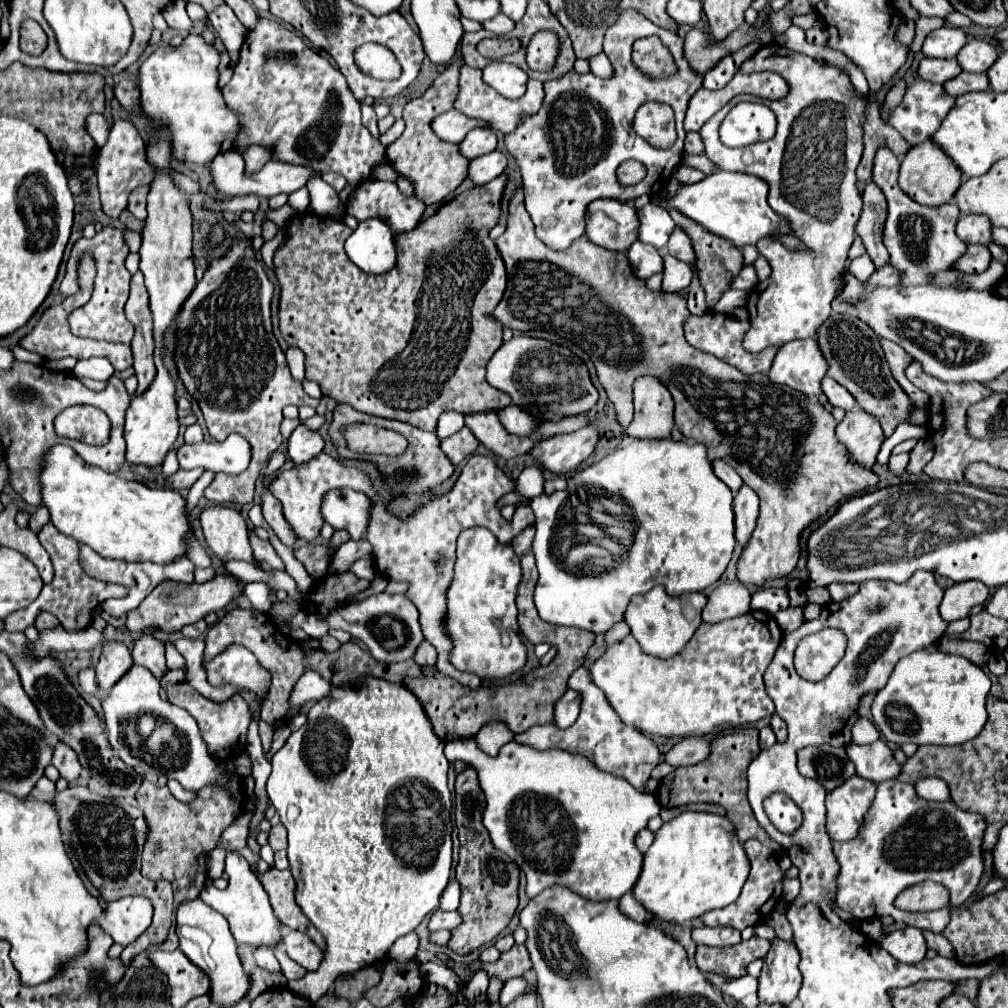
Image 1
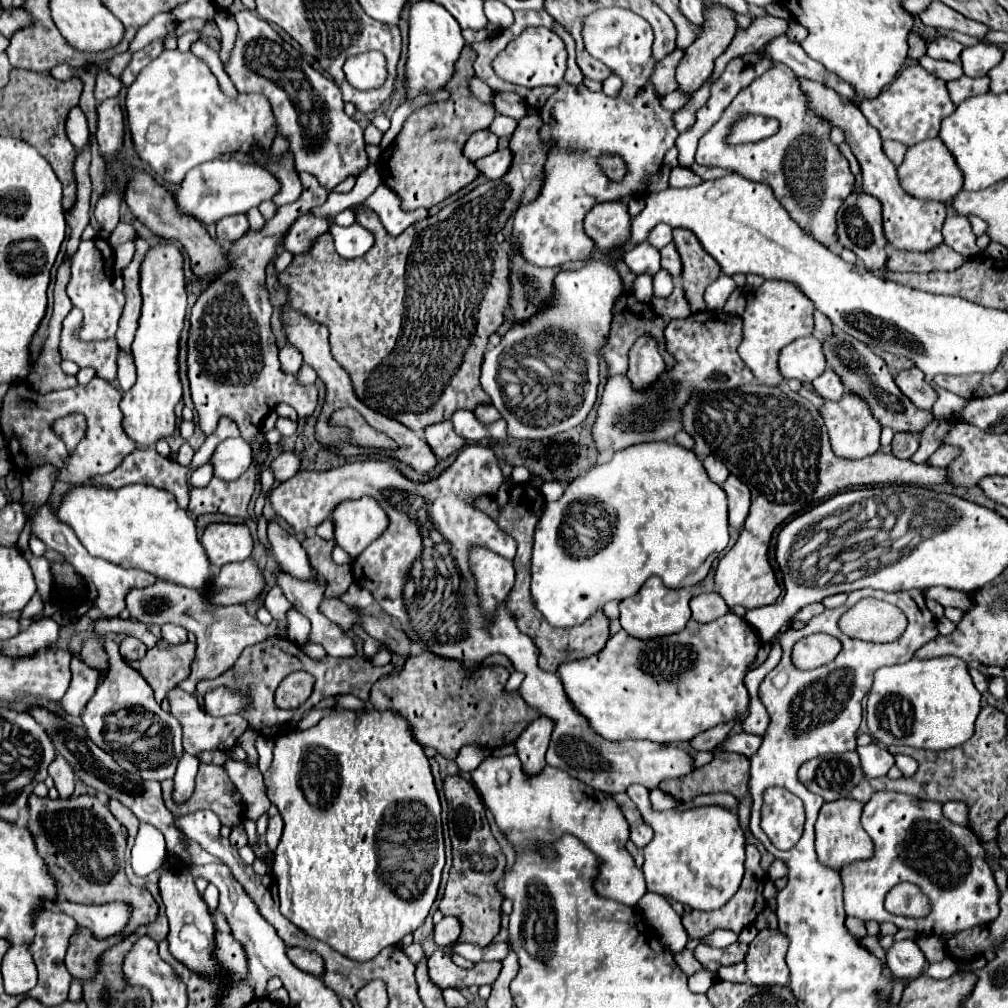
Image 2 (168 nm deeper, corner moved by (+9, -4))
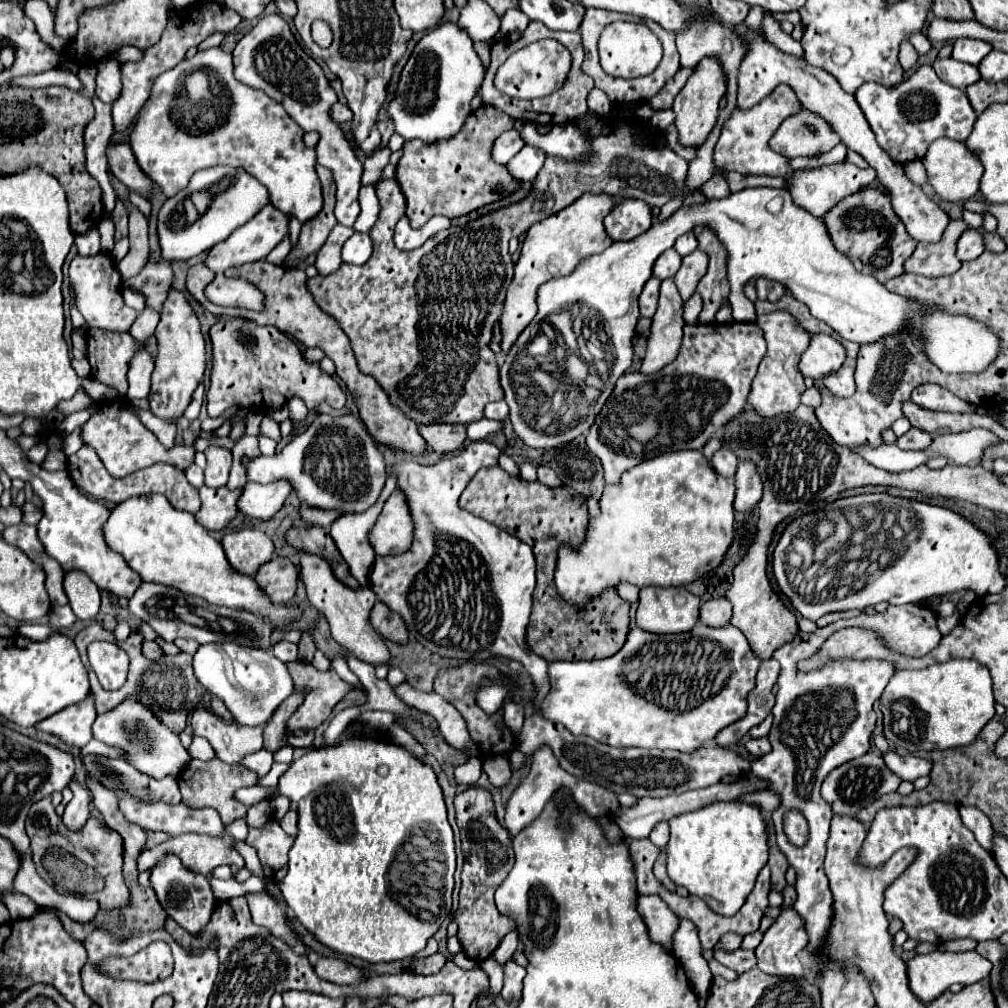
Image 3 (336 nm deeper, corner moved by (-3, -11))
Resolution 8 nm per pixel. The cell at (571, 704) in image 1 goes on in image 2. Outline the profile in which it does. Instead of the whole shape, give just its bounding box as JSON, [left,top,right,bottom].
[516,718,552,774]

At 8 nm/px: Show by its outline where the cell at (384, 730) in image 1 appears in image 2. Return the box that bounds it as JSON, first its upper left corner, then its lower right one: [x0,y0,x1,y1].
[264,706,444,962]

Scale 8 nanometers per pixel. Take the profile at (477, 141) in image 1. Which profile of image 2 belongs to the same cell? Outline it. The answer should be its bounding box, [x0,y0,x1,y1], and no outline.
[464,130,498,162]

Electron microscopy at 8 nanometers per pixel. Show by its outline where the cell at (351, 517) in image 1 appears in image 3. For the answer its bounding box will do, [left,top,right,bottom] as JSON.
[370,489,414,555]

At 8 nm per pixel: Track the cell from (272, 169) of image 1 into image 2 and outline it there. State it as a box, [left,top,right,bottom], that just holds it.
[176,158,280,224]

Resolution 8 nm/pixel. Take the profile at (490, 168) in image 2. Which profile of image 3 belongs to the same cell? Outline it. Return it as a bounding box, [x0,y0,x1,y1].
[506,145,546,181]

